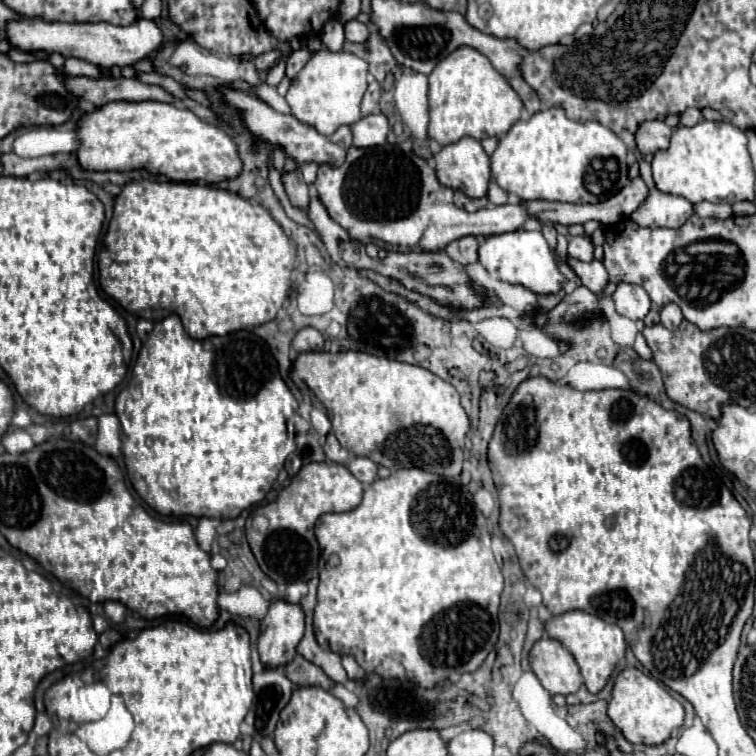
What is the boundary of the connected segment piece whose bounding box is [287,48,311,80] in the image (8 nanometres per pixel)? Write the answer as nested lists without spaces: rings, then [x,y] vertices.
[[[301,48],[301,50],[295,50],[289,58],[287,58],[287,78],[295,78],[297,76],[297,72],[309,62],[309,58],[311,58],[311,54],[305,50],[305,48]]]

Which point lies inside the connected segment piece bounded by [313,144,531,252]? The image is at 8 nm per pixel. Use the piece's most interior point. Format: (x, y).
(393, 198)

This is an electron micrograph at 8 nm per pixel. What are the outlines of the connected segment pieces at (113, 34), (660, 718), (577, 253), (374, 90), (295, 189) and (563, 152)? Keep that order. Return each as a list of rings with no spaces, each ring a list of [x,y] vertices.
[[[19,18],[9,20],[5,26],[7,40],[13,48],[23,52],[47,52],[61,54],[65,58],[81,58],[95,66],[129,66],[145,56],[149,56],[155,48],[161,46],[161,30],[155,22],[137,18],[131,26],[113,26],[109,22],[47,22],[43,18]]]
[[[623,668],[613,684],[607,716],[631,744],[661,744],[671,736],[673,728],[683,724],[683,706],[653,678],[637,668]]]
[[[573,236],[569,238],[569,256],[581,262],[593,260],[593,244],[589,236]]]
[[[371,82],[369,88],[367,88],[367,92],[365,92],[365,96],[363,96],[363,102],[361,102],[361,114],[363,116],[377,112],[379,96],[381,96],[381,86],[377,82]]]
[[[295,170],[289,174],[283,174],[283,184],[285,184],[285,190],[287,190],[291,204],[295,208],[307,210],[309,202],[311,202],[311,192],[309,192],[309,186],[301,180],[301,172]]]
[[[555,106],[533,114],[527,122],[523,120],[515,122],[511,130],[499,138],[499,146],[491,156],[491,172],[503,190],[519,196],[525,202],[531,200],[603,202],[605,198],[617,194],[617,190],[621,190],[625,182],[629,182],[625,158],[627,158],[627,148],[613,130],[609,130],[597,120],[587,120],[587,122],[569,120],[565,110]]]

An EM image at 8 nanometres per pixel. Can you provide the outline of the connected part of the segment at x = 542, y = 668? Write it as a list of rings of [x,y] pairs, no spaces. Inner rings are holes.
[[[543,636],[529,654],[531,670],[539,678],[541,686],[549,694],[569,696],[579,690],[583,678],[579,666],[569,650],[565,650],[557,640]]]

